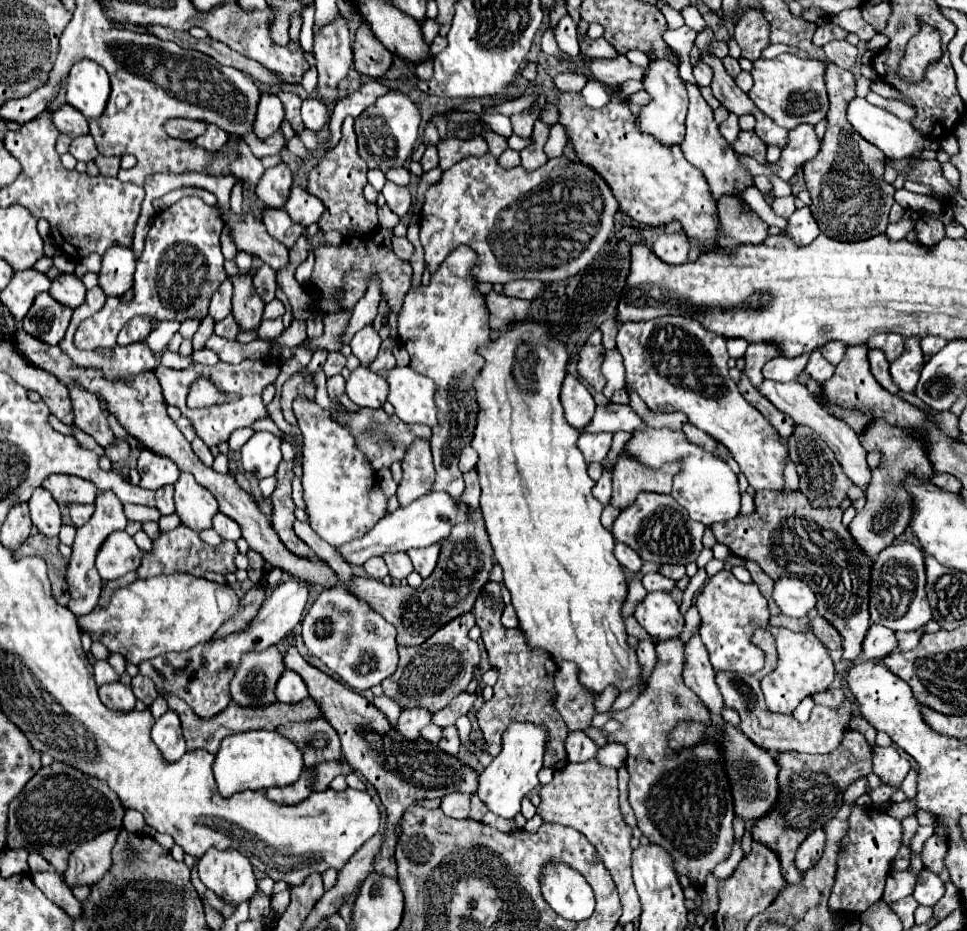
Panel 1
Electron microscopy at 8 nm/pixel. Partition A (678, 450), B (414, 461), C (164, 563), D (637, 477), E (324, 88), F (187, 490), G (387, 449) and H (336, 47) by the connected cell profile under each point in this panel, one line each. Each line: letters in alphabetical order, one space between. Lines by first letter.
A
B
C
D
E H
F
G

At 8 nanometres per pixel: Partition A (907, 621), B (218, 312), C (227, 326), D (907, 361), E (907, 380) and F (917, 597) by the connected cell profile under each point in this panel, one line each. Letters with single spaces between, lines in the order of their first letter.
A F
B
C
D E

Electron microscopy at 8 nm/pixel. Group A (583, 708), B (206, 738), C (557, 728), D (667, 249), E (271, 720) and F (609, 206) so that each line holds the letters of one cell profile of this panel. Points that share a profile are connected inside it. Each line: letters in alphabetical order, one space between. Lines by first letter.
A
B E
C
D
F

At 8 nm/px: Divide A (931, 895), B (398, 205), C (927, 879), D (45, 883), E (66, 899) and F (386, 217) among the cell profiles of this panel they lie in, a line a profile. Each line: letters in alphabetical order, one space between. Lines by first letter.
A C
B
D E
F

